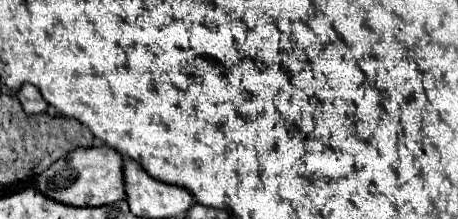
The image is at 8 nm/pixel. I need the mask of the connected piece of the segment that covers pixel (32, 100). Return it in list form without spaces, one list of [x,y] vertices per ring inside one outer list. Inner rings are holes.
[[[26,83],[24,87],[20,87],[18,93],[16,93],[16,97],[18,97],[18,101],[22,103],[24,111],[30,113],[30,115],[42,113],[42,111],[46,111],[46,107],[48,107],[48,103],[44,101],[42,93],[40,93],[34,85],[30,85],[30,83]]]

